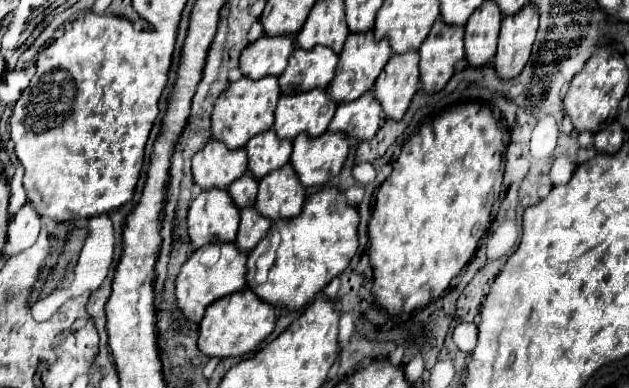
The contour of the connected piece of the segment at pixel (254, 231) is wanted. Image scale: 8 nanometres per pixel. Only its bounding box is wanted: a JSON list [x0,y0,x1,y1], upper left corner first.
[235,208,271,252]

